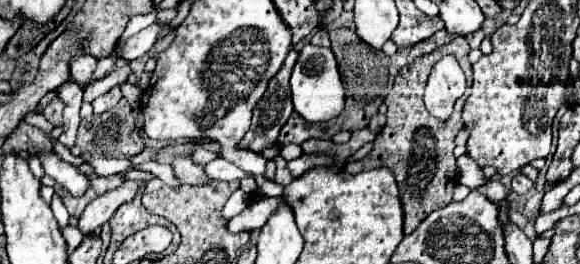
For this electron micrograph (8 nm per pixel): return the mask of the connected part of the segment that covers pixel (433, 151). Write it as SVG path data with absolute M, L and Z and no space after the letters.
M456 37L456 39L450 41L448 45L442 45L442 49L436 49L434 53L426 53L426 55L418 57L414 63L402 67L402 71L398 73L398 77L396 77L396 81L394 81L392 91L390 91L388 97L384 99L384 103L386 103L386 107L388 107L388 113L386 113L388 121L386 121L382 133L374 139L374 149L372 149L370 155L366 155L364 159L360 159L360 161L350 161L350 163L344 167L346 173L360 173L360 171L374 169L374 167L388 167L388 169L394 171L396 181L398 181L398 185L400 185L400 197L402 197L402 203L404 203L404 217L406 217L404 233L406 233L406 235L412 233L428 213L432 213L434 209L440 209L440 207L448 205L448 203L452 201L452 189L454 189L454 185L456 185L456 157L452 155L452 151L454 151L454 147L456 147L456 145L454 145L454 137L456 137L456 133L462 129L462 125L448 125L448 123L432 117L432 115L426 111L426 107L422 105L422 95L424 95L426 79L428 79L434 63L440 61L444 55L450 55L450 53L456 55L460 67L464 69L464 73L466 73L466 77L468 77L468 83L472 81L472 63L470 63L470 59L468 59L470 45L468 45L468 41L466 41L464 37Z

